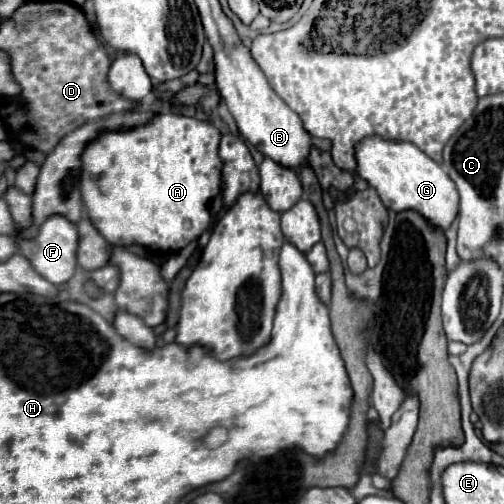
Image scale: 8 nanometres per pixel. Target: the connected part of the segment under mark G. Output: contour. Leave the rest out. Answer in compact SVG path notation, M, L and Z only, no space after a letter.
M367 137L357 145L357 175L377 189L383 205L393 211L413 209L435 229L447 231L459 211L459 193L451 177L413 143L397 143L381 137Z

